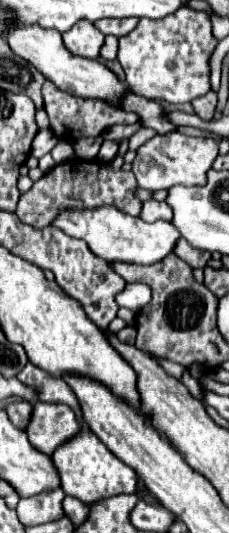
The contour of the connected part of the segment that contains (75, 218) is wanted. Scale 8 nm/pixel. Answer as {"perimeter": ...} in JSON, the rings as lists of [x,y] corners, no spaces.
{"perimeter":[[[114,206],[106,208],[96,208],[96,210],[86,210],[86,212],[70,212],[64,210],[56,220],[54,226],[60,228],[64,234],[72,238],[80,238],[88,244],[88,248],[102,260],[106,262],[126,262],[126,264],[156,264],[168,256],[176,242],[180,240],[180,232],[172,228],[170,222],[144,222],[138,216],[128,216],[120,212]]]}

